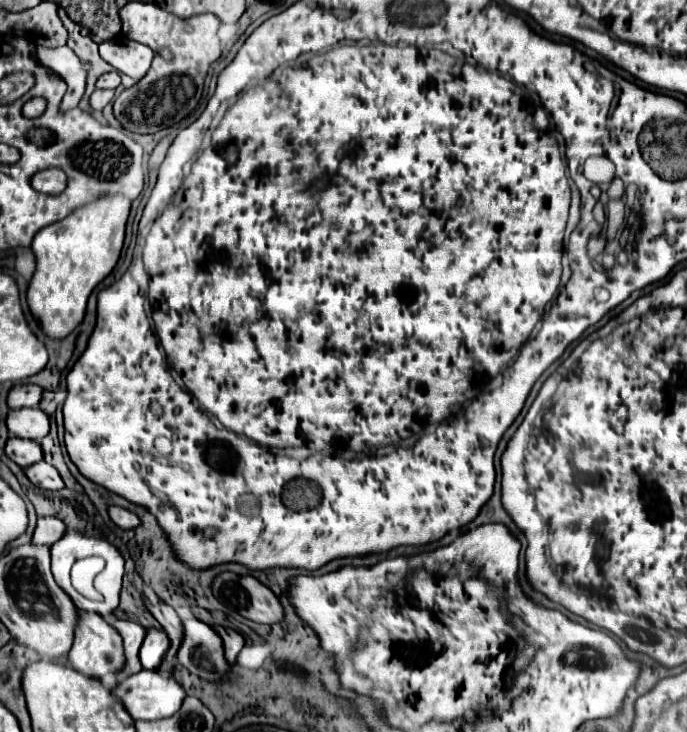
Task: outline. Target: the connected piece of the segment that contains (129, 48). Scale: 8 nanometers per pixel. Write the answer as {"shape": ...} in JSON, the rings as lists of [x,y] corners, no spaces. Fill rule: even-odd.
{"shape":[[[120,35],[118,39],[110,39],[99,44],[99,54],[108,61],[116,71],[140,79],[146,75],[146,71],[150,69],[150,49],[144,49],[144,45],[136,43],[136,41],[128,41],[124,39],[124,35]]]}

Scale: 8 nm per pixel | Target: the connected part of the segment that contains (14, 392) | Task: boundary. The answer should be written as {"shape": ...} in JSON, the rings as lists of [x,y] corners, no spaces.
{"shape":[[[30,383],[14,385],[14,387],[8,391],[8,407],[10,407],[10,409],[38,407],[40,397],[42,397],[42,387],[38,387],[38,385],[30,385]]]}

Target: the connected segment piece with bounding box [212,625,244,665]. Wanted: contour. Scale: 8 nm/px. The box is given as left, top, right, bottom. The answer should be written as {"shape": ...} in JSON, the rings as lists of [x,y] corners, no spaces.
{"shape":[[[212,625],[212,629],[220,635],[222,639],[222,645],[224,645],[224,653],[226,653],[226,659],[228,663],[236,663],[236,655],[240,653],[240,649],[244,647],[244,637],[234,631],[234,629],[228,629],[228,627],[222,627],[222,625]]]}

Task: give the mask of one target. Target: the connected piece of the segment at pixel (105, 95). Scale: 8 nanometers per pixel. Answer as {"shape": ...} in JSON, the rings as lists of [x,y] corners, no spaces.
{"shape":[[[96,89],[96,91],[90,95],[90,107],[92,107],[94,111],[102,111],[104,105],[106,105],[112,97],[114,97],[114,91],[100,91],[100,89]]]}

